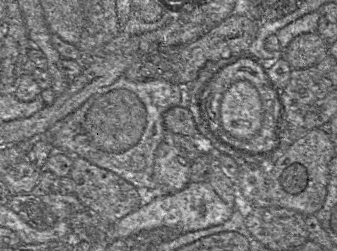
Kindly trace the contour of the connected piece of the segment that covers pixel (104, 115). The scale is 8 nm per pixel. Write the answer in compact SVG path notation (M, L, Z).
M122 76L113 84L101 88L85 101L75 112L57 123L45 136L54 145L55 150L63 151L74 157L82 157L90 163L112 171L134 187L142 190L145 195L159 192L155 180L154 164L156 150L164 140L164 113L184 103L185 88L160 79L149 81L130 81Z

